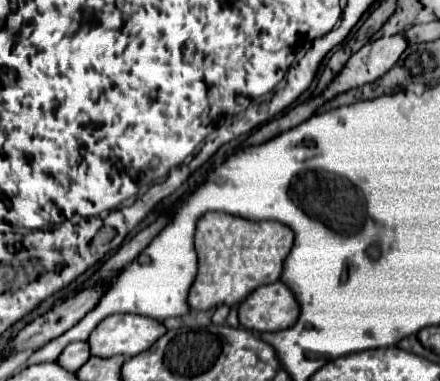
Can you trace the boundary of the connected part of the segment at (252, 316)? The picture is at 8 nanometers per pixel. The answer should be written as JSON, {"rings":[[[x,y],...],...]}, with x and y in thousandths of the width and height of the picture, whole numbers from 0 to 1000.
{"rings":[[[641,740],[582,756],[541,808],[545,850],[582,871],[627,871],[659,861],[673,835],[677,793]]]}

